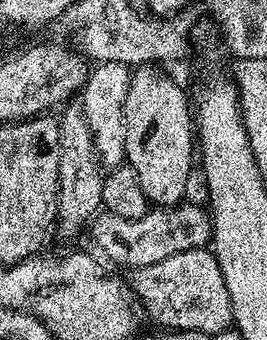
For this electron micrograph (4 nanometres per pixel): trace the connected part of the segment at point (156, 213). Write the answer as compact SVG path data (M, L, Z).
M181 202L174 207L156 207L137 219L118 217L104 211L91 220L92 239L104 250L105 260L113 259L129 269L166 261L166 257L174 257L174 253L186 253L186 249L208 247L212 241L212 216L203 206L195 207L188 202Z

